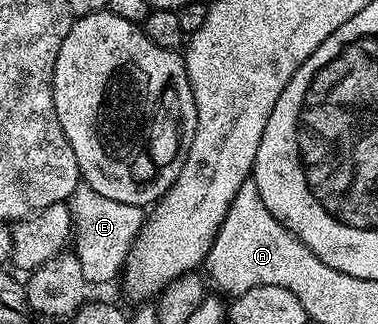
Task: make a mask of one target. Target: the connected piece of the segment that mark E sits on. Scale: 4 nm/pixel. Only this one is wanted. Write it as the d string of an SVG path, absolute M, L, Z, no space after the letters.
M84 183L72 193L67 204L74 226L73 252L79 259L83 279L86 279L90 286L97 287L111 282L116 275L118 278L125 266L133 240L141 232L146 220L144 208L104 198Z

